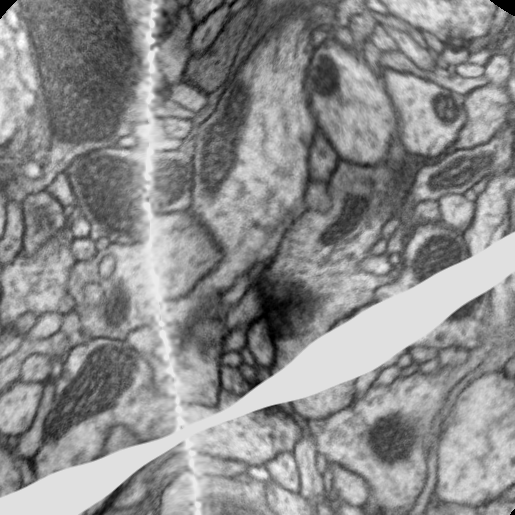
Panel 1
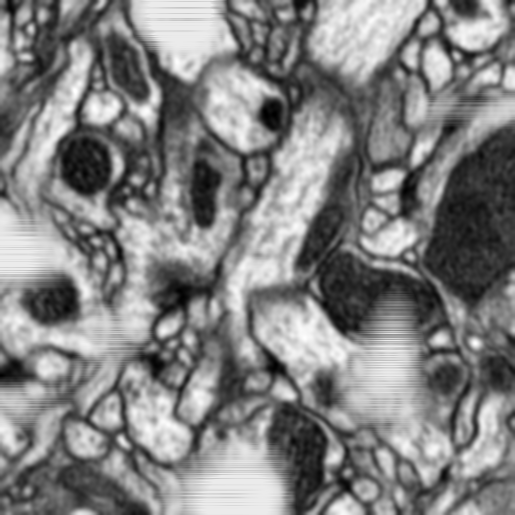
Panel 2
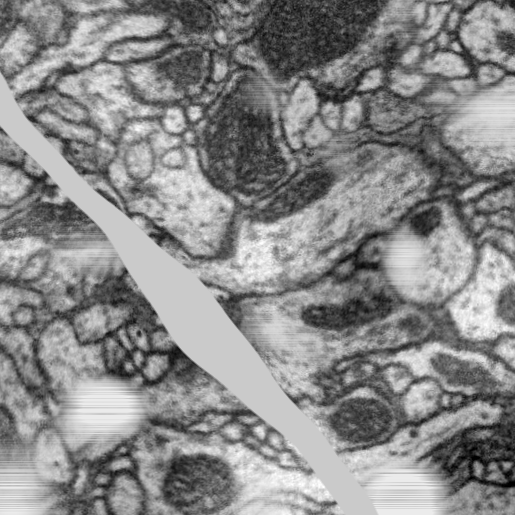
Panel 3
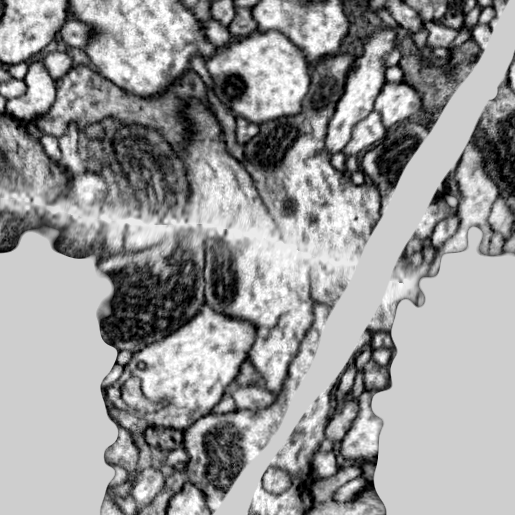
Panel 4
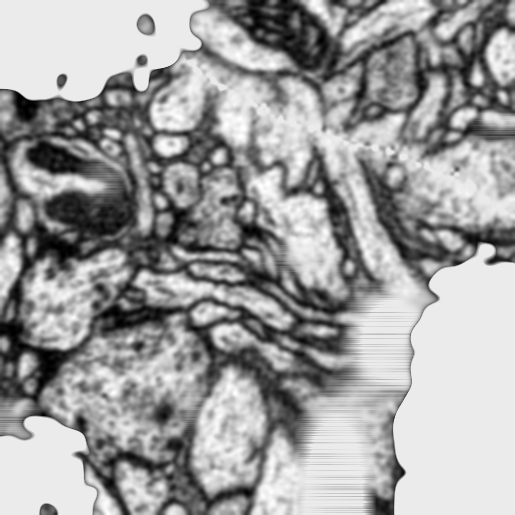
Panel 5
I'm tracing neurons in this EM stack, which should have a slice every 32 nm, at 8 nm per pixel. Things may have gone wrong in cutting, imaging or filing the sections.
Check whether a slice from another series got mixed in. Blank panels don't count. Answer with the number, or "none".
5

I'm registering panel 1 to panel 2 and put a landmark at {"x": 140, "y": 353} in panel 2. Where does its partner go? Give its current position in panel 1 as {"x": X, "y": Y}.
{"x": 291, "y": 415}

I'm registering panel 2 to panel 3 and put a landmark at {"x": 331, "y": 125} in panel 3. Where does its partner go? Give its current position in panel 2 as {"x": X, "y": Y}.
{"x": 381, "y": 205}

